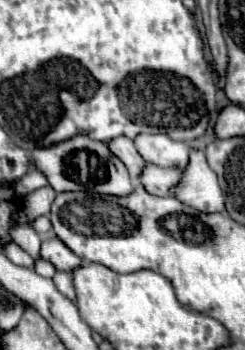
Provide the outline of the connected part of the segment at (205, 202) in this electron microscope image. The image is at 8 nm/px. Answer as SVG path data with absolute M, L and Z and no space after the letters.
M192 149L190 151L190 163L188 167L182 171L184 177L180 177L180 185L176 185L176 189L172 189L172 197L176 197L178 201L182 201L184 205L190 205L194 209L198 209L200 213L214 213L214 211L224 211L224 197L216 179L216 173L210 169L210 165L206 163L206 155L200 149Z

